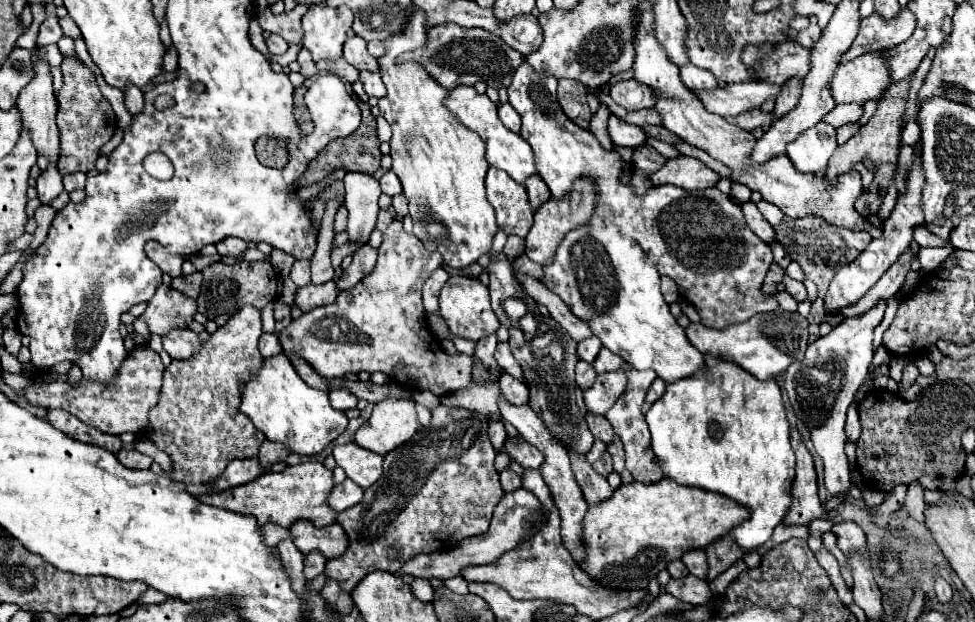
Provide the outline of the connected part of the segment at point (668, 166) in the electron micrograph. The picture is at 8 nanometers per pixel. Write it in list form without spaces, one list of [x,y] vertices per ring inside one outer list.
[[[676,157],[668,159],[658,171],[650,175],[652,185],[676,185],[682,189],[706,189],[716,185],[720,179],[718,173],[714,173],[710,167],[706,167],[702,161],[694,157]]]

